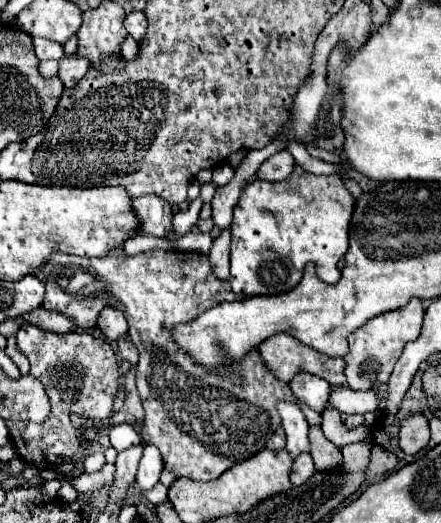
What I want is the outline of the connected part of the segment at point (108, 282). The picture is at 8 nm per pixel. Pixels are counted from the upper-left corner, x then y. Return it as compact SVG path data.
M122 249L110 253L106 259L86 259L74 255L54 253L50 261L42 267L46 273L46 297L44 309L58 311L72 319L82 329L94 329L98 313L104 307L120 309L130 325L130 339L140 351L140 367L136 367L136 389L140 393L146 417L140 431L142 441L156 445L164 457L164 467L174 471L176 477L190 477L194 481L212 481L218 479L226 469L236 463L246 461L266 447L266 441L282 427L280 413L276 409L278 401L296 403L288 383L280 383L262 363L262 357L256 349L244 355L240 361L232 363L234 373L242 375L238 385L230 383L218 371L206 369L194 357L190 357L178 343L172 339L174 325L186 323L202 315L206 309L222 301L236 301L236 295L228 281L220 281L204 253L188 253L180 249L154 249L134 257L126 257Z

